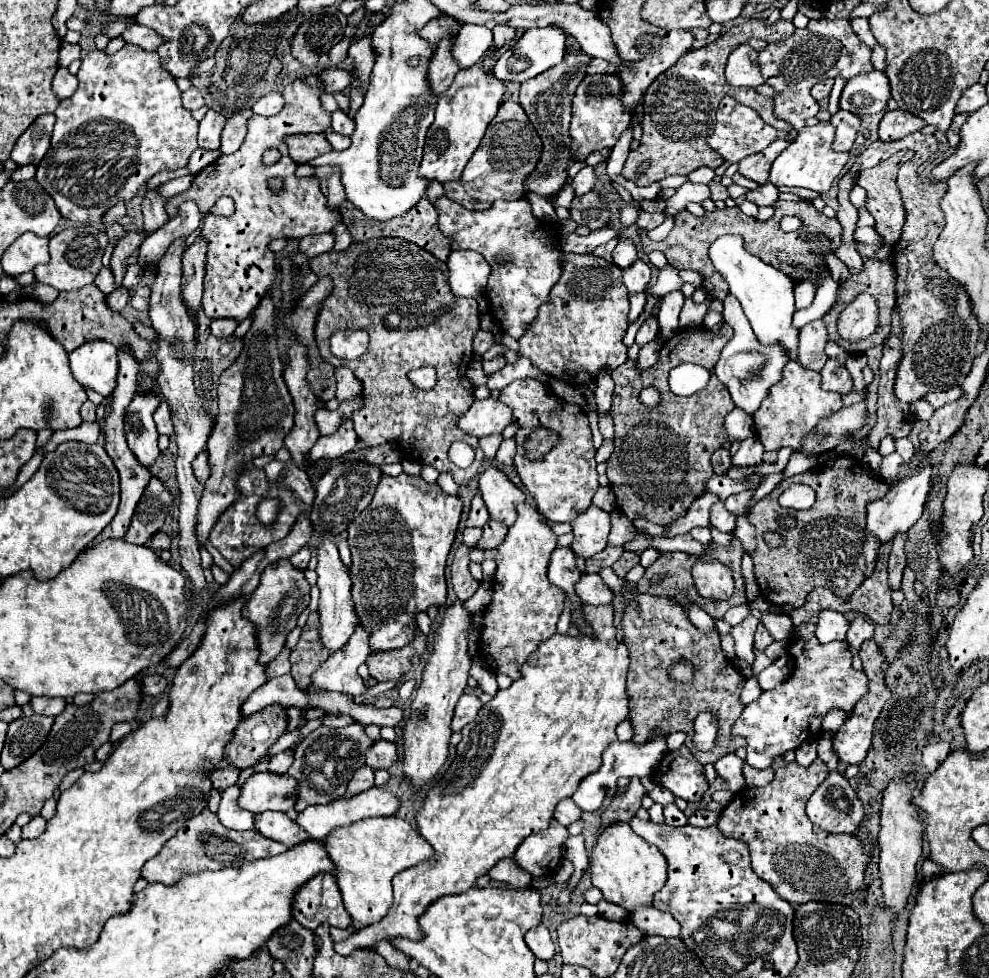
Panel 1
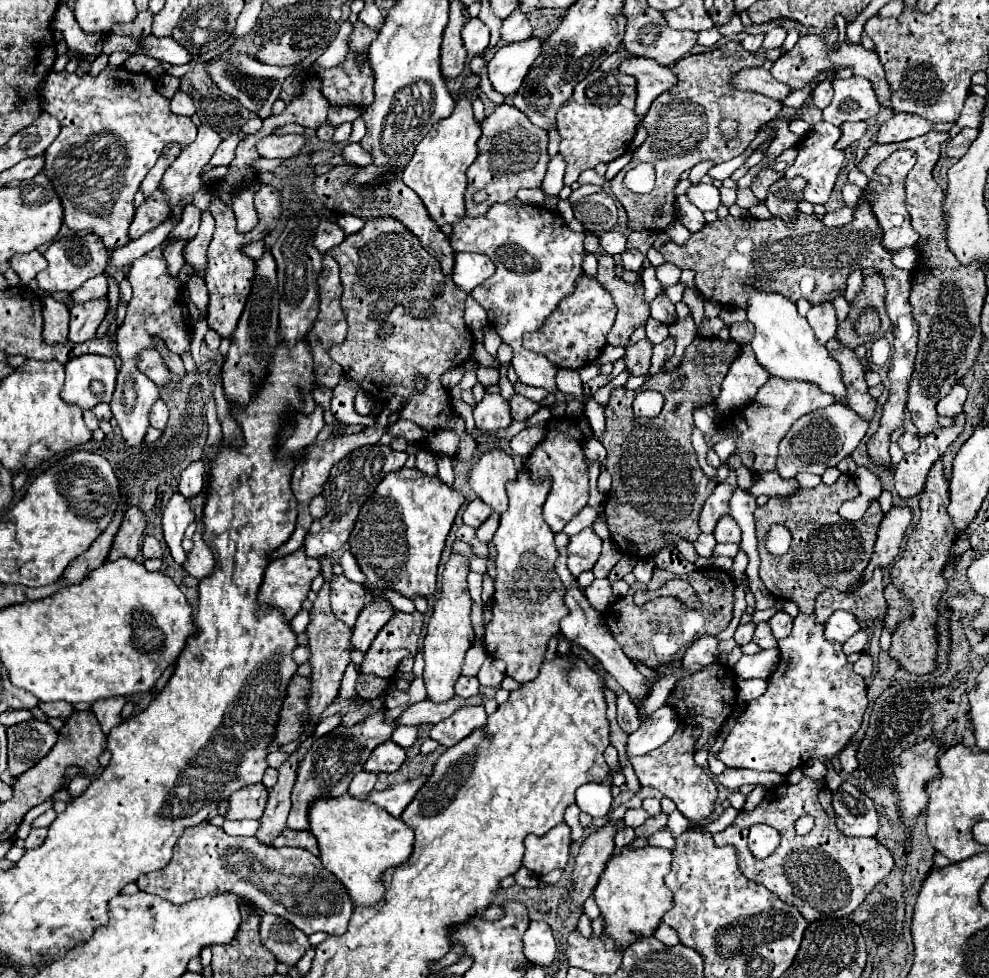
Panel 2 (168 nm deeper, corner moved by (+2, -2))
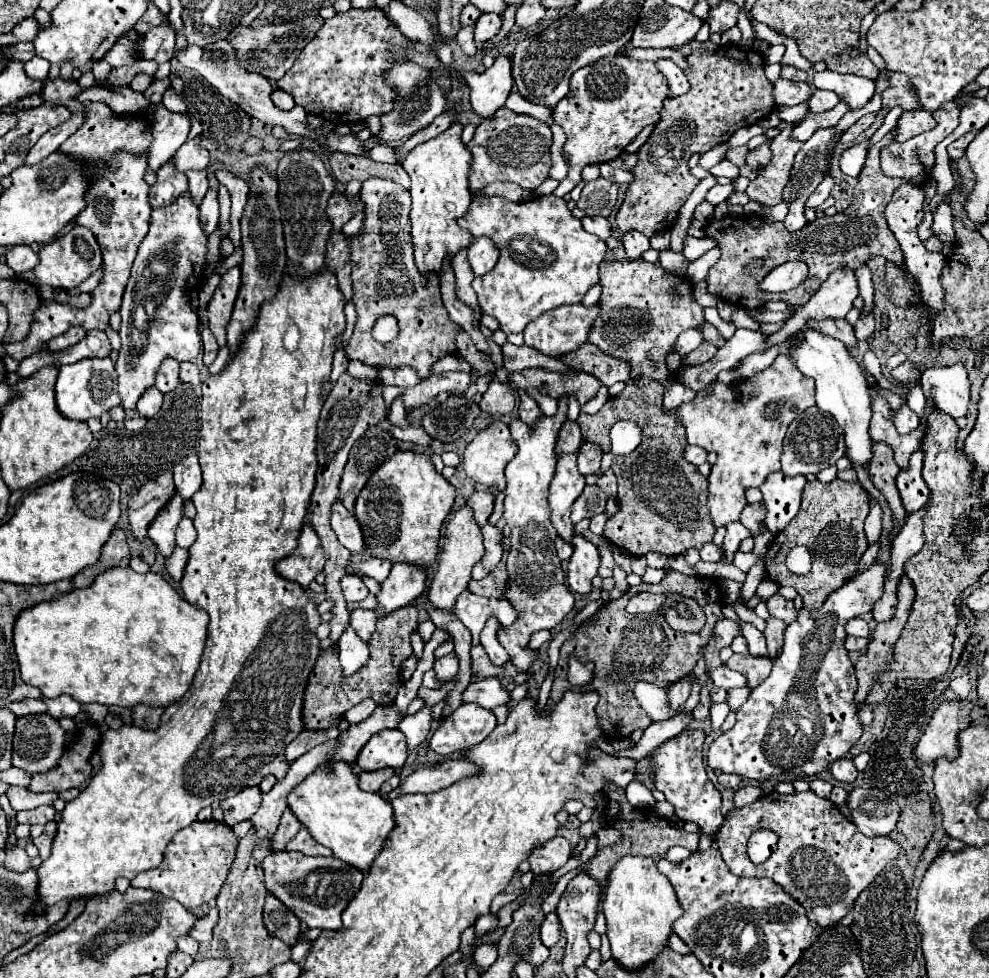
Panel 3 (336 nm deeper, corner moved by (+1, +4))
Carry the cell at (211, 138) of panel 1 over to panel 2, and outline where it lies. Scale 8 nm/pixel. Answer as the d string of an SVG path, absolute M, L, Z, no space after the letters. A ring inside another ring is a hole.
M200 126L196 140L188 144L168 166L162 176L162 188L170 196L170 208L174 208L182 196L196 194L202 188L200 172L210 162L220 142L220 136L212 128Z

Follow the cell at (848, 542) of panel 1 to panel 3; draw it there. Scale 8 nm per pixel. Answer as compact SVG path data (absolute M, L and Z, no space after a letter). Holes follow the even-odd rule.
M819 480L807 482L803 490L803 502L799 514L793 518L781 534L773 538L773 546L767 552L767 578L779 586L793 586L803 598L803 606L807 610L817 610L823 606L827 596L841 588L859 568L861 556L867 550L867 536L863 530L863 522L869 514L867 492L859 482L843 482L833 480L823 484ZM793 546L807 546L813 556L813 568L809 574L797 576L785 568L785 556Z

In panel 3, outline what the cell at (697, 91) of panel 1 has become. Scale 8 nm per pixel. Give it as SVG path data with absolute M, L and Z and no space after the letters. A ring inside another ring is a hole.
M721 46L717 50L695 50L687 58L685 76L689 78L691 90L683 96L665 98L665 106L661 110L661 120L655 124L649 140L637 152L637 164L633 166L633 182L627 186L625 200L617 212L617 228L621 232L639 230L645 236L653 236L657 232L671 230L679 208L685 204L687 196L695 188L695 178L689 174L687 160L697 152L707 152L717 144L725 144L739 128L747 128L749 124L757 124L761 118L775 110L771 88L773 84L765 76L765 60L757 50L743 50L739 46Z

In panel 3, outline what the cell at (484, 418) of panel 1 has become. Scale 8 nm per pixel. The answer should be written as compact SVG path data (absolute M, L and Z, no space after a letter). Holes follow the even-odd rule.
M497 378L489 384L489 390L483 394L479 408L491 416L505 416L513 410L515 406L515 396L513 390L503 386Z

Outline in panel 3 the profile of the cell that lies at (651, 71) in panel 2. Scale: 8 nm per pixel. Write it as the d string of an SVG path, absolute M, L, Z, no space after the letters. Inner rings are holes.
M661 58L655 60L655 66L661 70L661 74L667 78L667 86L671 90L671 96L681 96L689 90L689 82L683 74L683 70L671 60L671 58Z

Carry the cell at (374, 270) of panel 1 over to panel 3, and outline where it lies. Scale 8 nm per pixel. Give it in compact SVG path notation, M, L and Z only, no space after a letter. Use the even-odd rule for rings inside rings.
M369 178L363 182L359 196L365 202L365 222L361 234L349 236L357 322L345 354L349 360L361 360L377 370L387 366L409 366L419 374L419 378L431 378L433 364L443 356L455 354L455 336L461 328L451 322L447 310L443 308L439 280L433 278L433 282L421 282L421 272L417 270L413 258L413 240L409 234L409 192L394 182ZM383 314L393 314L399 320L399 336L387 344L379 344L371 336L375 320Z

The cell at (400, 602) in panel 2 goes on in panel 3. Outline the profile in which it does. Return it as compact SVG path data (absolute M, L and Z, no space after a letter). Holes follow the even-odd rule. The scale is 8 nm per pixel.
M369 558L365 562L351 562L349 568L347 568L347 574L353 574L353 572L363 572L371 578L375 578L377 582L383 582L387 578L391 570L391 562L389 560L381 560L381 558Z

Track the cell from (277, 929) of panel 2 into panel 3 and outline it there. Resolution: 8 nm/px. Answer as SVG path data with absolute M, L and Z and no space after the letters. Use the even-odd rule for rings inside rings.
M267 894L265 900L265 912L263 912L265 928L271 936L277 936L289 946L295 946L299 940L299 920L293 916L273 894Z

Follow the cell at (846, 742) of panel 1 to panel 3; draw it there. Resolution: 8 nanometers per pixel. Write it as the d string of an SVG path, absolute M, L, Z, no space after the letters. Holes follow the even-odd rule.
M841 758L841 760L833 762L831 764L831 772L833 772L835 780L845 782L845 784L849 784L849 782L853 782L857 778L857 768L855 768L851 758Z

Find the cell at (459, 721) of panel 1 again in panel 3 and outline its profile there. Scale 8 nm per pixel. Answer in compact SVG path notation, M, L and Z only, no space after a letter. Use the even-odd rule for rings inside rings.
M463 704L439 724L429 740L429 748L441 756L451 756L483 742L495 726L497 720L491 710Z

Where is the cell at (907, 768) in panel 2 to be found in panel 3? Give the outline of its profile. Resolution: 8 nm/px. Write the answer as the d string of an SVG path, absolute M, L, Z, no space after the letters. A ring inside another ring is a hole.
M959 700L959 702L945 702L941 704L925 734L919 738L915 746L915 758L921 764L929 764L937 758L957 758L957 734L959 734L959 718L967 716L971 712L971 702L969 700Z

